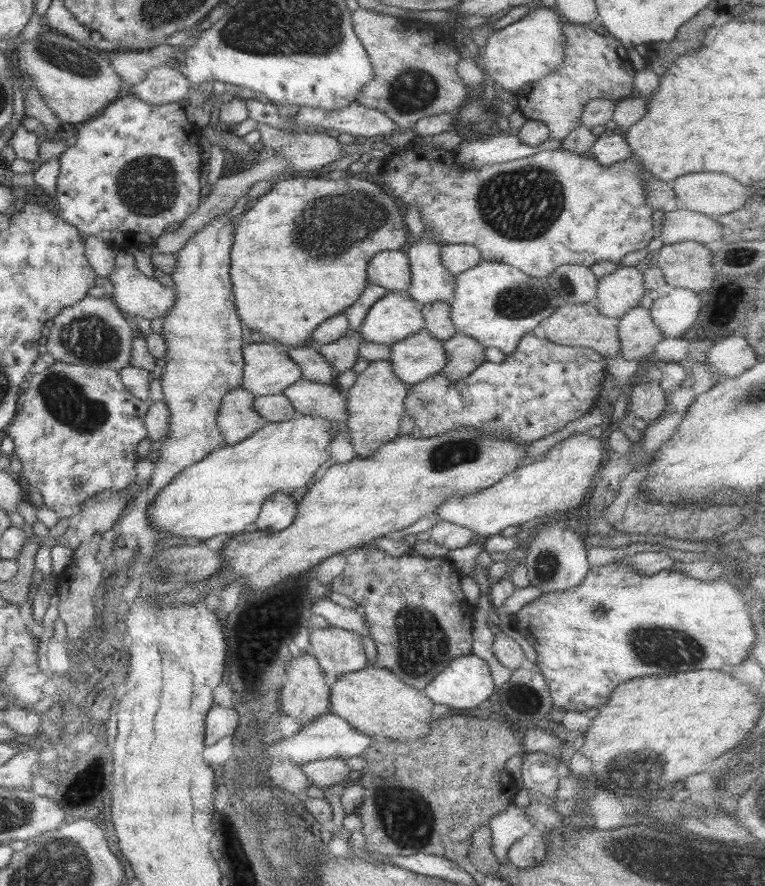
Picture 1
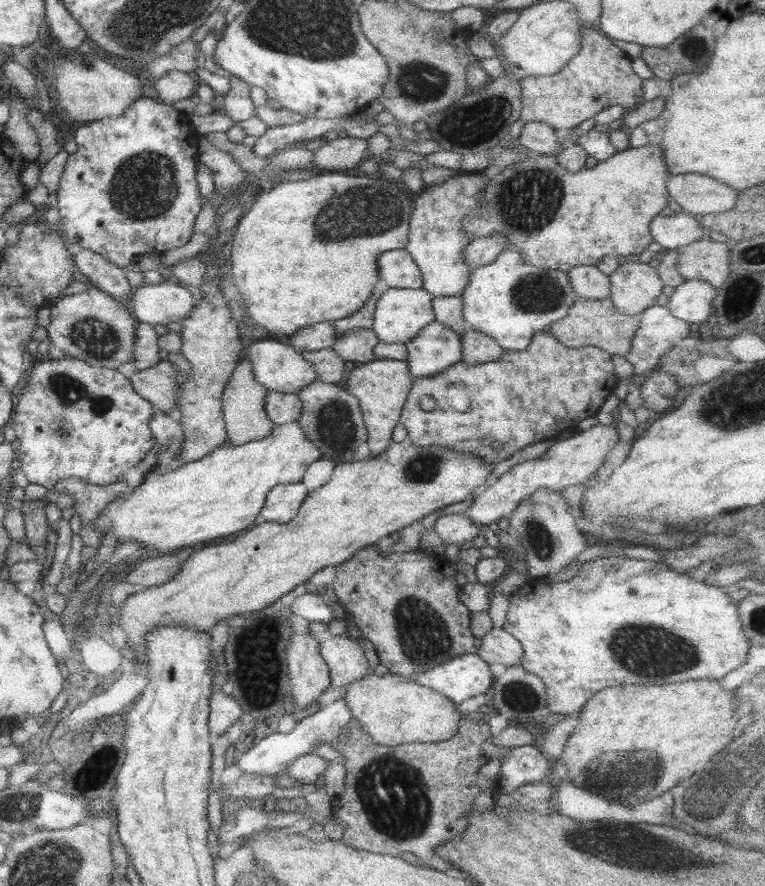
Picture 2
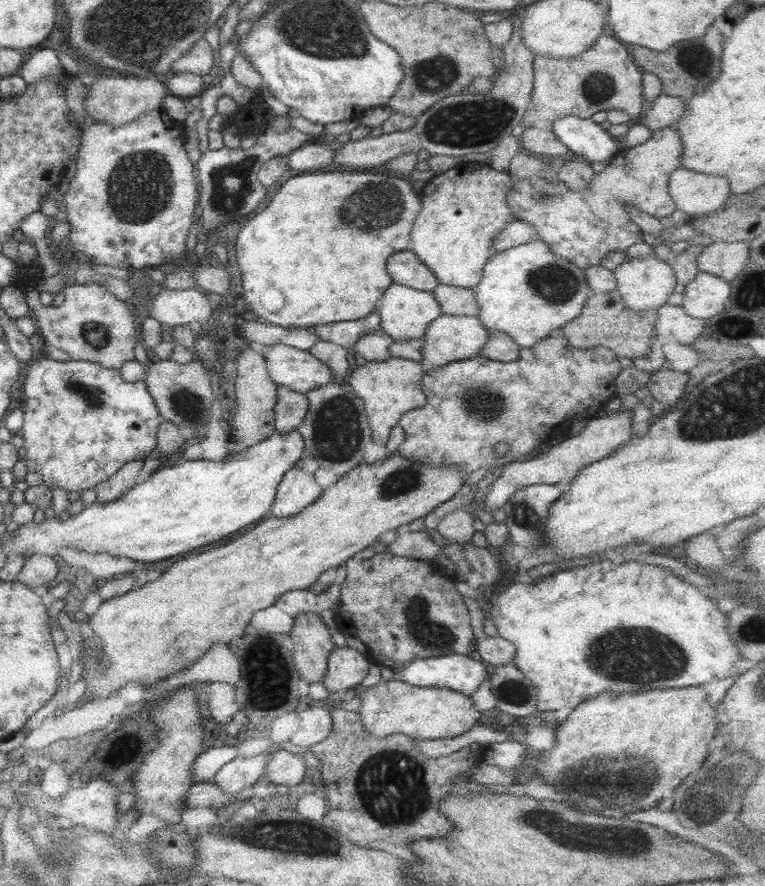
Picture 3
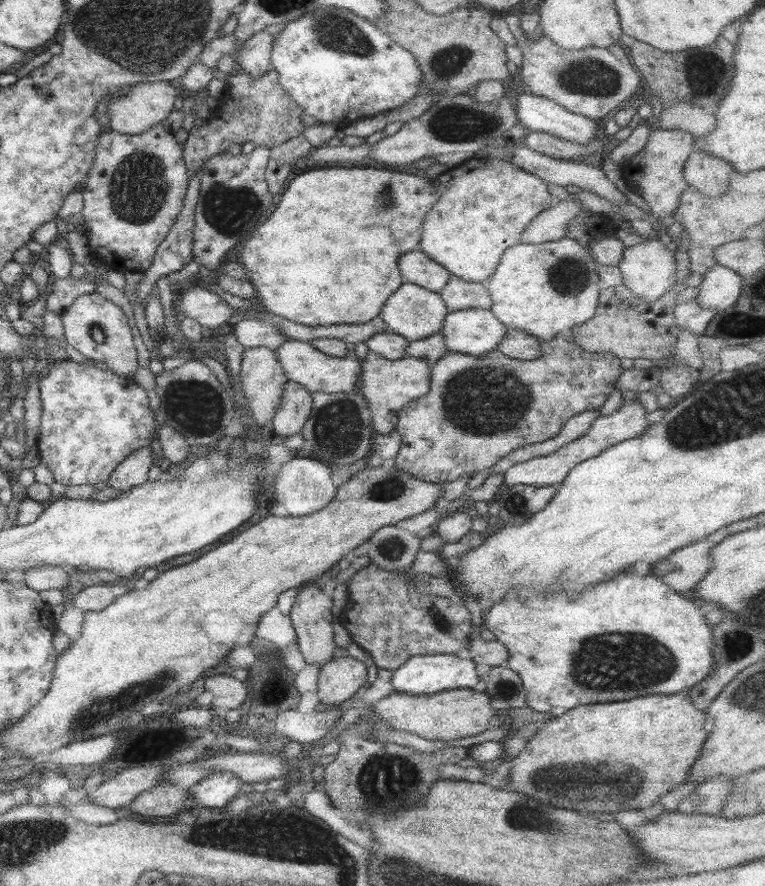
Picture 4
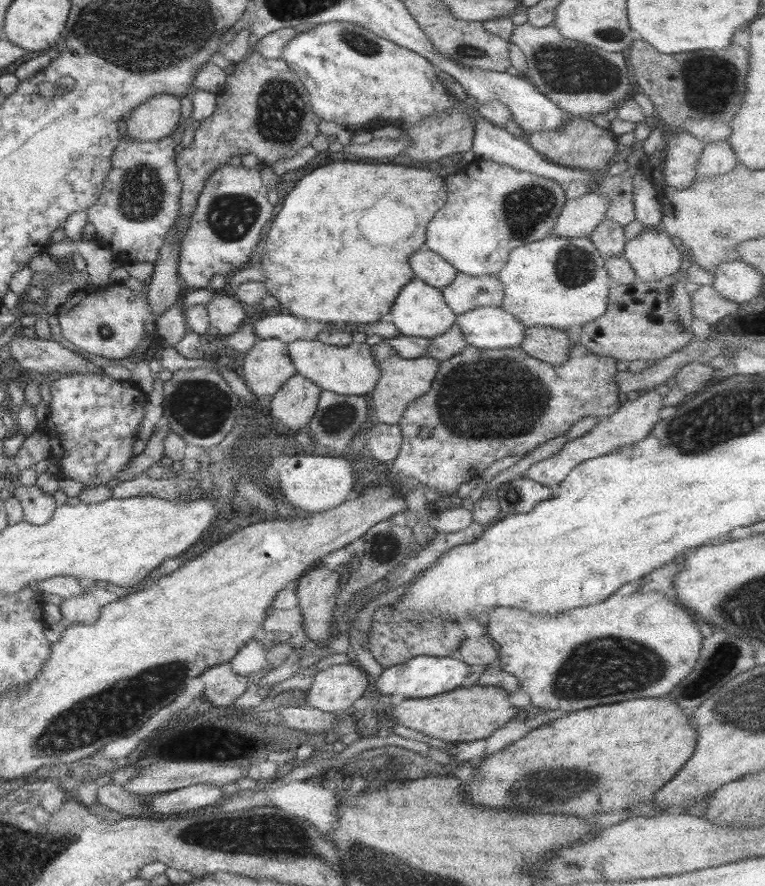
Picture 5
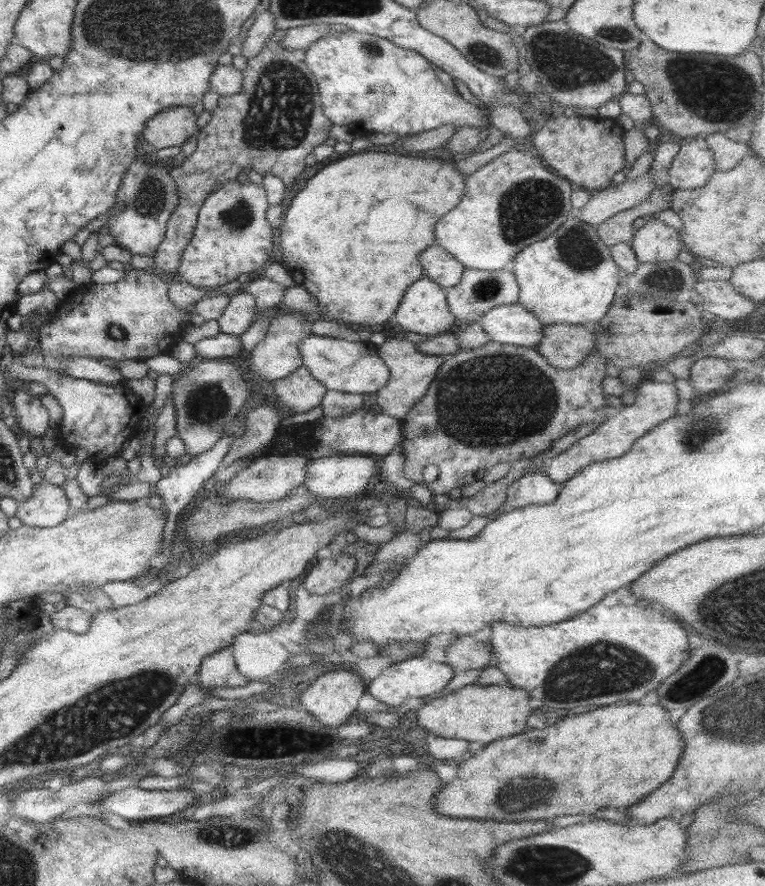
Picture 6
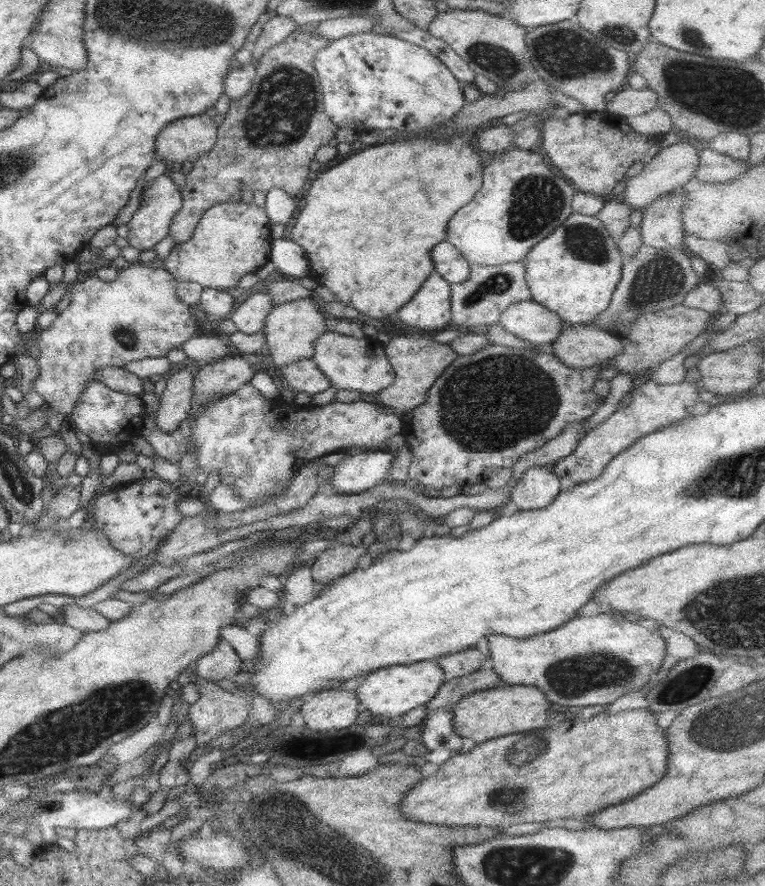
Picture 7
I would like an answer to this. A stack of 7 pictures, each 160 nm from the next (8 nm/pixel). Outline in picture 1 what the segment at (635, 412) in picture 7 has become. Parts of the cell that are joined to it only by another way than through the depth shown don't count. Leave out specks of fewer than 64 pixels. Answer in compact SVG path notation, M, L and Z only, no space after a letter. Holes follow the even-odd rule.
M588 432L572 435L551 446L543 458L532 464L516 467L496 484L480 492L451 496L435 510L440 521L448 521L473 530L476 536L498 535L508 526L517 526L528 520L564 513L586 501L596 482L596 471L602 462L604 442Z

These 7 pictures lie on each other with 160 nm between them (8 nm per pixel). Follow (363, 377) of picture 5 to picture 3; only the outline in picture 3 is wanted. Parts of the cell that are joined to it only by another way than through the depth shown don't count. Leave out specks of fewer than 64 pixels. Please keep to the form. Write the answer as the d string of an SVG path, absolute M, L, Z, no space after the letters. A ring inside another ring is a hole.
M276 344L262 350L270 378L282 387L306 393L334 382L333 372L309 351Z

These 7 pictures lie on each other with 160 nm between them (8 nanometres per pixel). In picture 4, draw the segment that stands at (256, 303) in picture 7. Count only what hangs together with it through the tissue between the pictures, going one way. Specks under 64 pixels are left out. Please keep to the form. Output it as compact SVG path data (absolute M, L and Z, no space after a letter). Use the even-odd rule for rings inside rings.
M200 287L187 290L182 296L176 295L175 308L177 312L182 312L185 318L192 318L206 328L229 324L237 313L214 292Z

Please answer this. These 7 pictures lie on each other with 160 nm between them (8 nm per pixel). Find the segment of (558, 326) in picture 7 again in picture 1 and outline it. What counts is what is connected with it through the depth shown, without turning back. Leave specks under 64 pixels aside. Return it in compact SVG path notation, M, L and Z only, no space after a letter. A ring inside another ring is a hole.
M425 328L390 346L393 373L406 385L421 383L446 366L442 342Z

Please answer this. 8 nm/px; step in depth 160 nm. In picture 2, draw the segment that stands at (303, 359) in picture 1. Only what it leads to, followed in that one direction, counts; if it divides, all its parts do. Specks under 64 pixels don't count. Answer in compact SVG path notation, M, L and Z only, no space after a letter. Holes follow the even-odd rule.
M331 348L299 352L308 362L314 365L318 380L337 384L343 378L345 361Z

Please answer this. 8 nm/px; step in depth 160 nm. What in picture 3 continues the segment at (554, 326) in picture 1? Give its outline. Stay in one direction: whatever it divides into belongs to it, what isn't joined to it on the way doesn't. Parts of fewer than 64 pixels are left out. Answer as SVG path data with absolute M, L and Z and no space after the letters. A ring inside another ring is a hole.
M614 292L591 294L582 313L575 320L561 327L559 335L568 340L570 346L578 349L605 347L612 350L617 356L621 355L632 360L650 355L650 344L654 341L656 311L634 312L624 306L622 297Z

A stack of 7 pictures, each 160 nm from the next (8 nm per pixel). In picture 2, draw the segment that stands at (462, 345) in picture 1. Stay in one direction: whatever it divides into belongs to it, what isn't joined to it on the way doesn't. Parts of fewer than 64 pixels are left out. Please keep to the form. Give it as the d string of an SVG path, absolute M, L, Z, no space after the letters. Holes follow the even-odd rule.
M472 327L460 335L460 344L462 344L462 362L468 366L500 361L504 352L494 339L475 331Z

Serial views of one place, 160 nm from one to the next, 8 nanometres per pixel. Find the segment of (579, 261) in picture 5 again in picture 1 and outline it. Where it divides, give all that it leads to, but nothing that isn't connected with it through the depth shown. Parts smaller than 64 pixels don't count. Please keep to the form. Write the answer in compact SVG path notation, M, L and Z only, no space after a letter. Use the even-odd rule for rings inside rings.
M482 260L454 278L453 298L452 303L449 304L450 320L457 328L457 332L460 331L468 338L472 338L484 350L498 348L505 355L510 355L516 351L524 334L532 333L543 319L550 317L564 303L560 296L556 296L556 292L552 292L546 278L532 278L521 272L519 268L500 261Z

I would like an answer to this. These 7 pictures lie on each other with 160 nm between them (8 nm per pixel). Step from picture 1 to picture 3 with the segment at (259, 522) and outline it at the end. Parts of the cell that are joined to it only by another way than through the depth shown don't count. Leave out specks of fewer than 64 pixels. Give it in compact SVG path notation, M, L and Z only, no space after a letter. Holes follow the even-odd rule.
M300 465L292 467L279 482L268 516L294 517L316 502L322 491L313 474L307 473Z

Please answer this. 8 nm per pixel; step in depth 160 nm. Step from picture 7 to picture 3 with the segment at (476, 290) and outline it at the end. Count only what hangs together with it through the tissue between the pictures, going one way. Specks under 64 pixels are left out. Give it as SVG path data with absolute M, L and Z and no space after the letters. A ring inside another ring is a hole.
M439 284L431 294L438 302L442 315L478 317L475 292L470 289Z

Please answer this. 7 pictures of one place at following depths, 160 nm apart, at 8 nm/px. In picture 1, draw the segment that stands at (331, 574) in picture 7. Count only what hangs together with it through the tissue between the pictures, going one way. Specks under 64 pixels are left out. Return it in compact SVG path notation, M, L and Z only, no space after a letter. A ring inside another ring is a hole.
M301 652L298 657L288 661L285 673L288 679L282 684L278 698L281 701L282 715L298 718L302 722L302 728L305 724L317 719L319 716L330 713L331 689L326 685L326 680L324 679L325 672L320 668L318 661L310 652Z

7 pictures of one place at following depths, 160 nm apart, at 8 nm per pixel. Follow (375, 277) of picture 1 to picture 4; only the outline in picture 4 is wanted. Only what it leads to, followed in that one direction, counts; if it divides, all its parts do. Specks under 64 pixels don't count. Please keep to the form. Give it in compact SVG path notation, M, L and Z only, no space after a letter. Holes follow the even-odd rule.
M420 248L404 253L398 260L398 268L403 283L416 284L438 294L452 276Z

